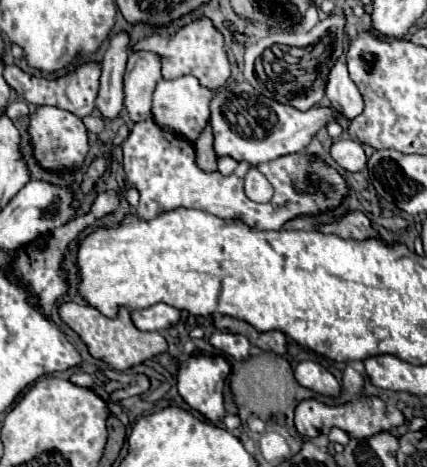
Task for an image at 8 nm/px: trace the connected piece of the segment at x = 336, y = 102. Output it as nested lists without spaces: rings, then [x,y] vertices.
[[[339,59],[329,71],[329,79],[327,79],[327,85],[325,85],[325,95],[331,101],[331,105],[341,115],[345,115],[347,119],[357,117],[363,111],[361,93],[355,87],[355,83],[349,79],[347,65],[345,65],[343,59]]]

